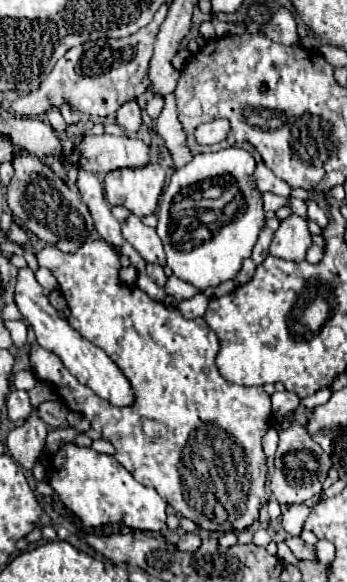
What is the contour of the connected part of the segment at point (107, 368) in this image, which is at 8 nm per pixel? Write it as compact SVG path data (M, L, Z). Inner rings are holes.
M22 268L18 272L16 304L18 304L18 310L22 312L22 316L26 318L26 322L34 328L36 342L42 348L54 352L62 360L62 364L68 368L68 372L78 378L78 382L82 382L84 386L92 388L94 394L98 394L100 398L108 400L110 404L114 404L118 408L134 406L134 402L136 402L134 388L130 386L130 382L122 374L122 370L104 354L104 350L100 350L98 346L94 346L92 342L88 342L86 338L82 338L74 328L70 328L70 324L66 320L60 320L58 312L50 306L48 296L44 294L42 286L36 282L34 272L30 268Z

